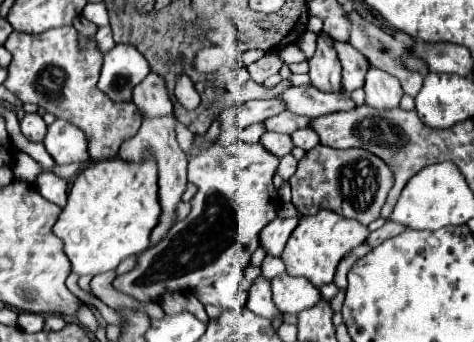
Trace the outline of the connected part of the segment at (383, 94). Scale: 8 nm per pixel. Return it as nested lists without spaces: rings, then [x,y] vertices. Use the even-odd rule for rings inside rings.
[[[369,65],[369,71],[367,71],[367,81],[365,81],[365,93],[367,93],[367,105],[375,107],[375,109],[393,109],[393,107],[399,107],[399,99],[403,97],[403,89],[399,85],[399,81]]]

